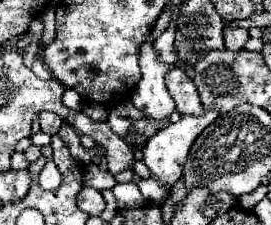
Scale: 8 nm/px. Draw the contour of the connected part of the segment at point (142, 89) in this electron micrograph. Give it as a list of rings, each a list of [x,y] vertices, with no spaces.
[[[146,35],[146,41],[140,47],[142,79],[132,93],[132,103],[144,111],[148,119],[166,119],[174,111],[174,101],[164,85],[164,77],[172,67],[174,65],[162,61],[152,35]]]

